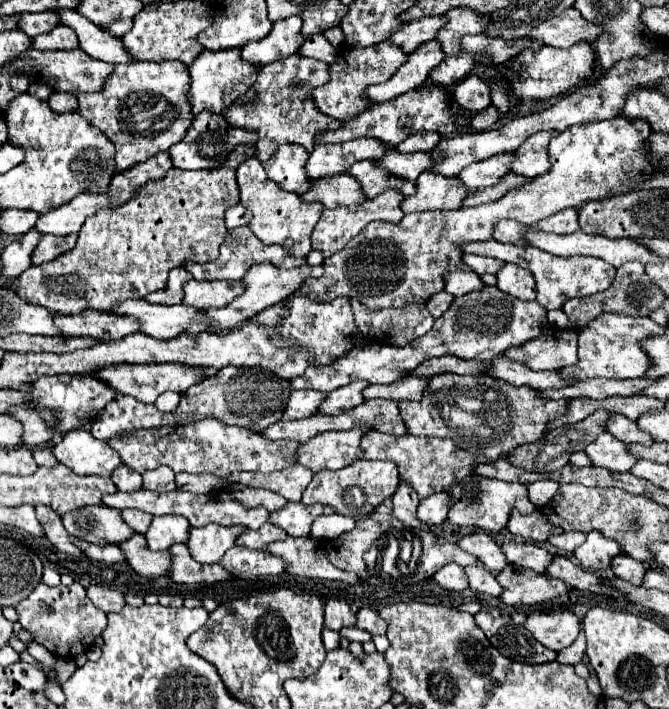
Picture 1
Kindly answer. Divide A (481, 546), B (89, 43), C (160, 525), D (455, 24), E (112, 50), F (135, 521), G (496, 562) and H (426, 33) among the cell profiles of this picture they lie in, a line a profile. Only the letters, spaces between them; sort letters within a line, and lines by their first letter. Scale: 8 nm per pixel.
A G
B E
C
D
F
H

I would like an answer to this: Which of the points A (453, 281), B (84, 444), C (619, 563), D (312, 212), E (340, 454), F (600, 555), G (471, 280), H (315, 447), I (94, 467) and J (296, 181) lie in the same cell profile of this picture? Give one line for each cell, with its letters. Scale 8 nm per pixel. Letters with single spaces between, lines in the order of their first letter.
A G
B I
C
D
E H
F
J

